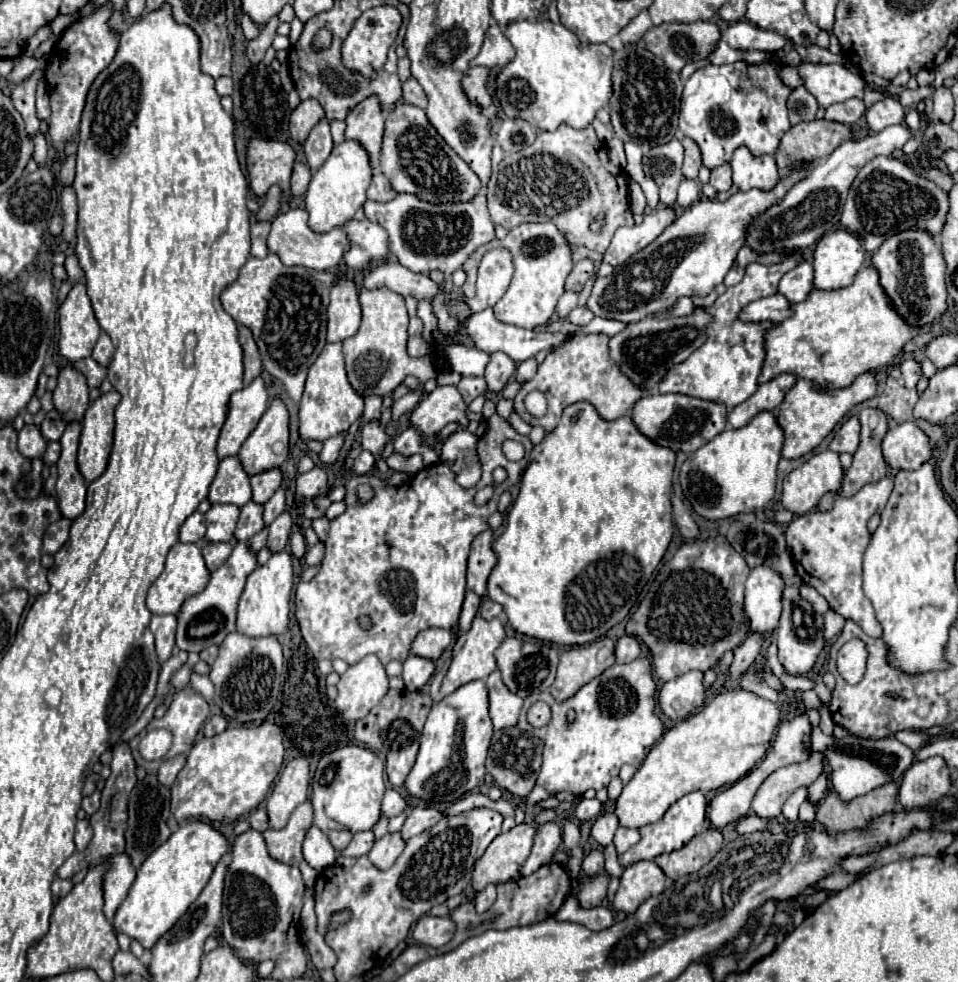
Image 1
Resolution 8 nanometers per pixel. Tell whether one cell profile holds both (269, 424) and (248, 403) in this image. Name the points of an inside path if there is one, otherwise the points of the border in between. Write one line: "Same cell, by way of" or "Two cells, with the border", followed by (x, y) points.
Two cells, with the border (238, 455), (241, 446), (249, 438), (251, 432), (255, 430), (259, 420), (267, 411), (270, 401)

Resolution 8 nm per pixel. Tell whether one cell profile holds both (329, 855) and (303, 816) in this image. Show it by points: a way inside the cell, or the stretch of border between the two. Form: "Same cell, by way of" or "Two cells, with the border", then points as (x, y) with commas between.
Two cells, with the border (313, 825), (305, 834), (302, 853), (307, 864), (320, 873)

